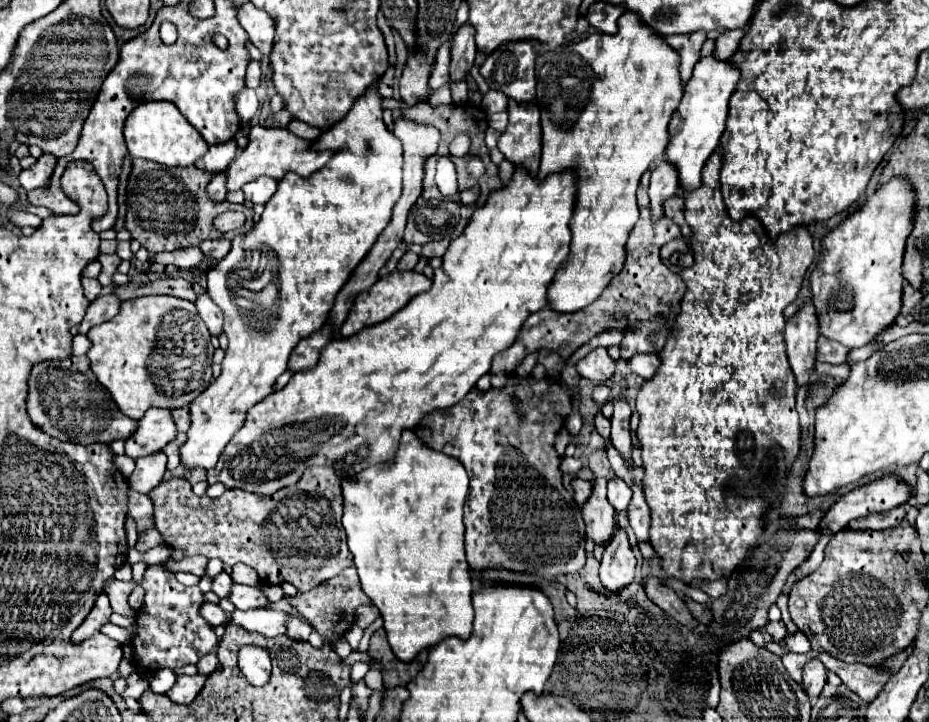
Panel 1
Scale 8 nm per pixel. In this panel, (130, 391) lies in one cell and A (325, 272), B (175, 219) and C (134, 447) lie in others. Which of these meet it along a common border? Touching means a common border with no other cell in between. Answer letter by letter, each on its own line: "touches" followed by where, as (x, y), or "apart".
A: touches (201, 392)
B: apart
C: touches (154, 407)

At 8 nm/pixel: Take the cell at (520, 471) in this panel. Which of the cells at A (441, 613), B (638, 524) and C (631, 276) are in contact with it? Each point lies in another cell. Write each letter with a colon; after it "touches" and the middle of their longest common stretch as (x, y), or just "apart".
A: touches (447, 455)
B: apart
C: touches (505, 382)

